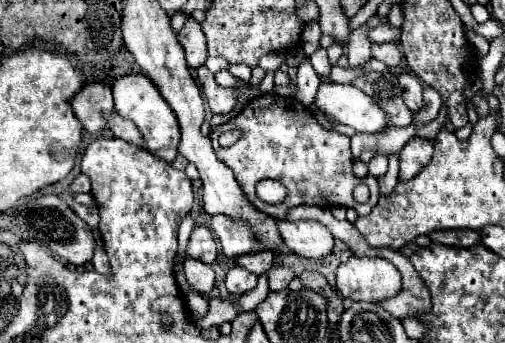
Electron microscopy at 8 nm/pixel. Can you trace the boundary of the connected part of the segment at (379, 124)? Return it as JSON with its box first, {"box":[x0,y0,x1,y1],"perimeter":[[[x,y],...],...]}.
{"box":[314,82,386,132],"perimeter":[[[336,82],[320,84],[314,104],[324,114],[352,126],[356,132],[386,130],[386,112],[370,96],[354,86],[342,86]]]}

